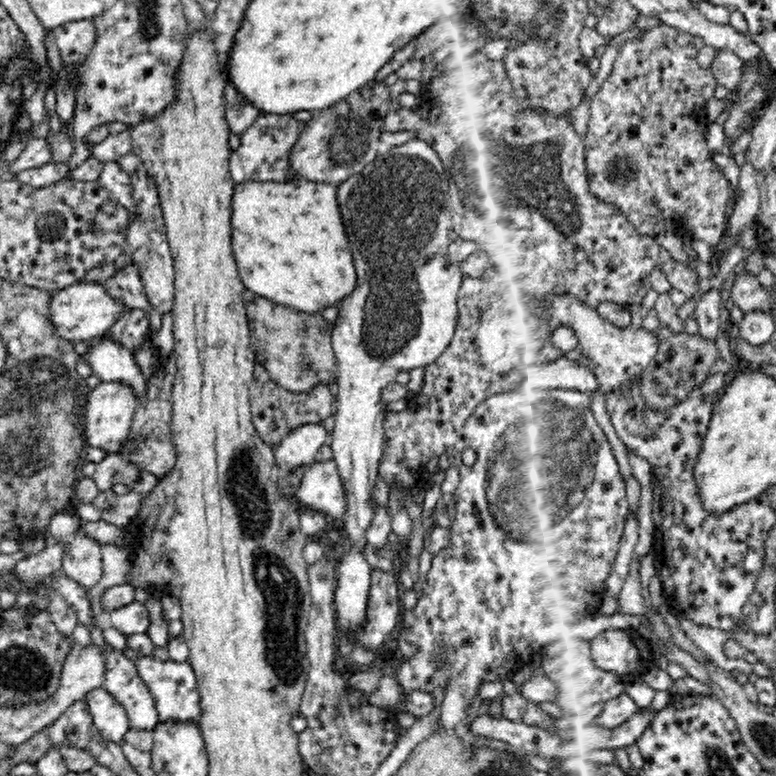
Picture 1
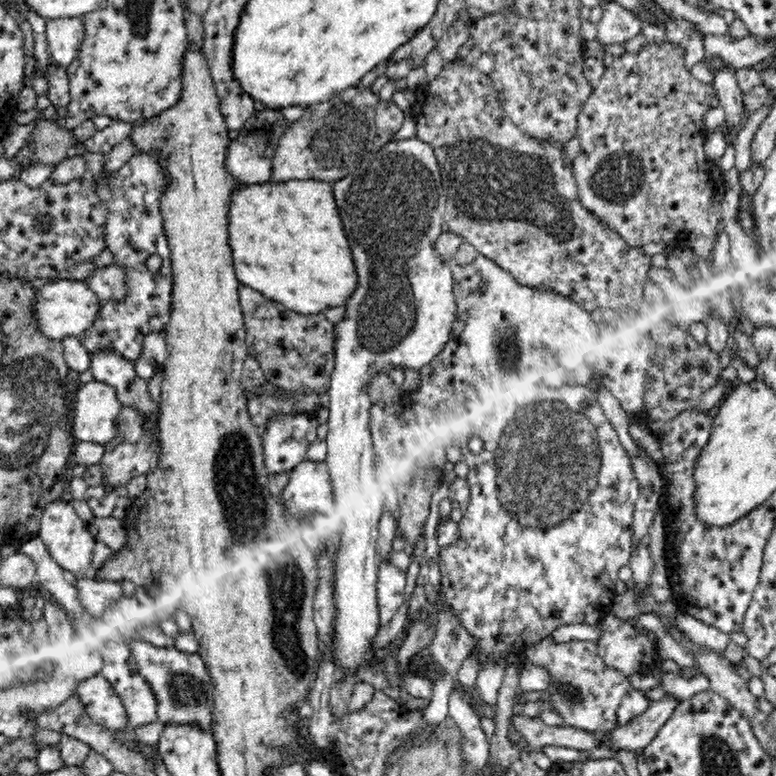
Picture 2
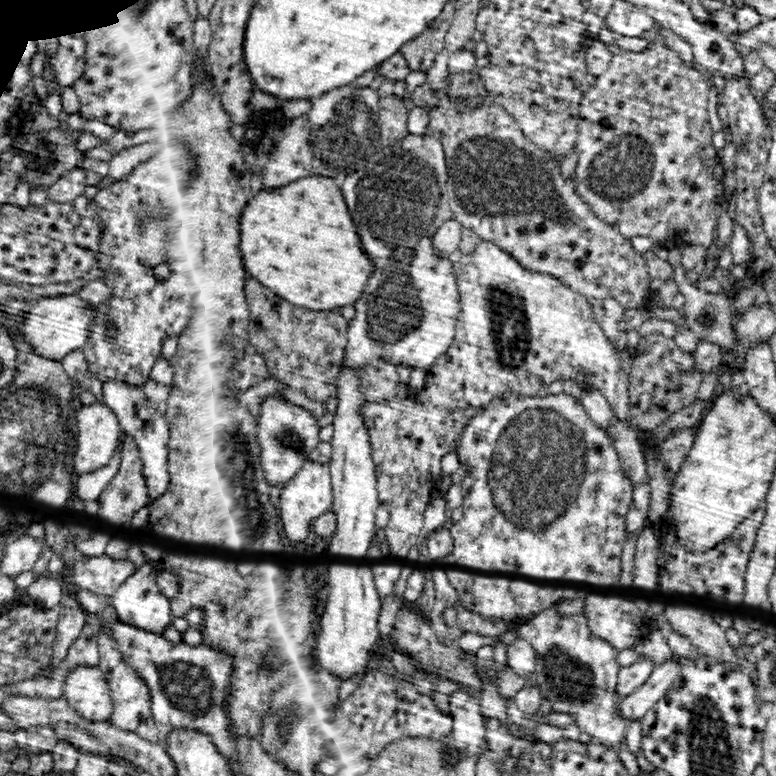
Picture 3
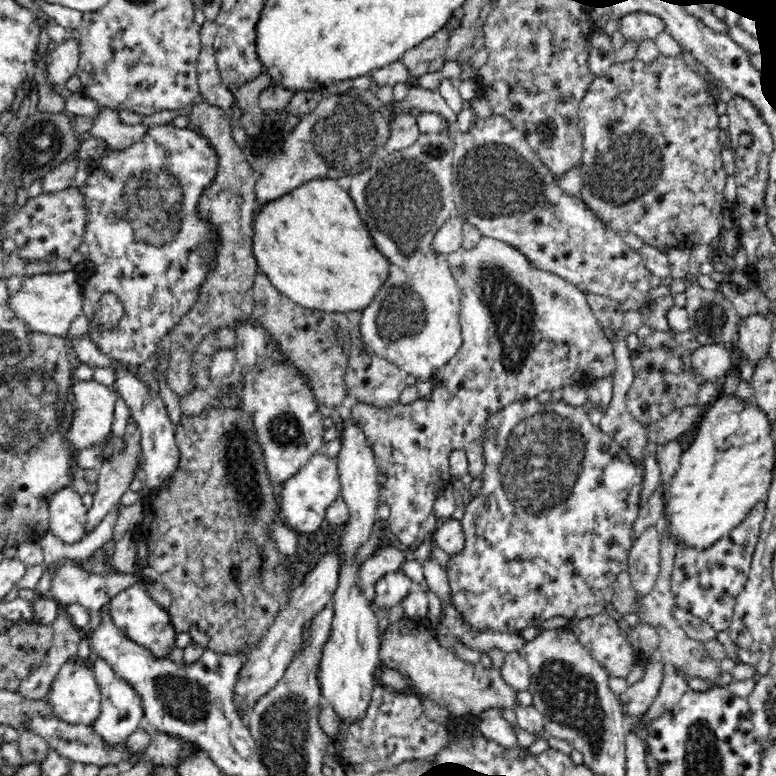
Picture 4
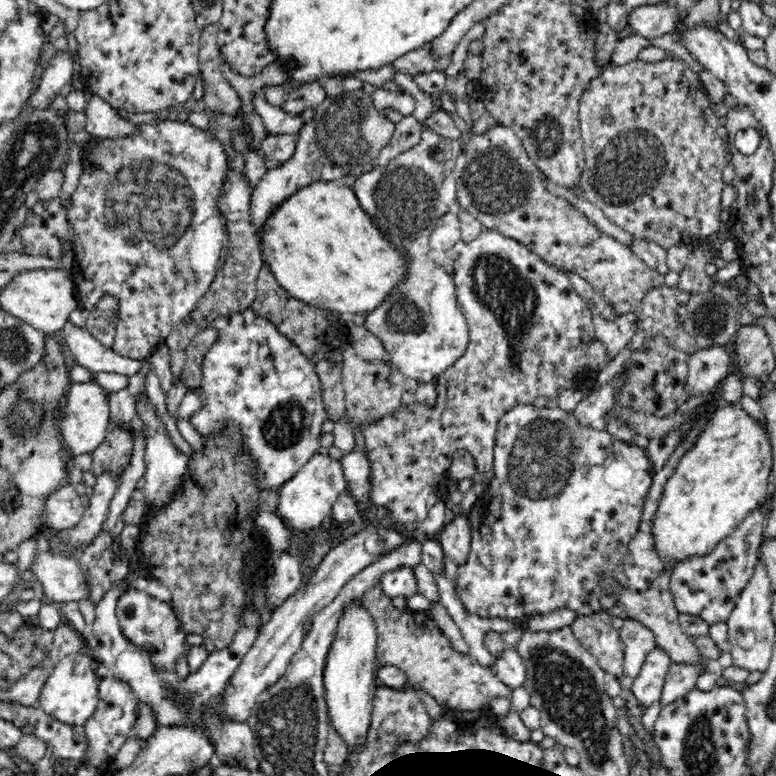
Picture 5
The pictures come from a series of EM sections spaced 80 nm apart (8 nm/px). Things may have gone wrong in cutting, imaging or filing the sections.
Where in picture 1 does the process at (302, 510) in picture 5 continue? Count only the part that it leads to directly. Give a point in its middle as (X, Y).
(322, 490)

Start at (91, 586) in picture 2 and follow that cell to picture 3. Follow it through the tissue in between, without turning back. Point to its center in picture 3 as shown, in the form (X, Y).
(100, 574)

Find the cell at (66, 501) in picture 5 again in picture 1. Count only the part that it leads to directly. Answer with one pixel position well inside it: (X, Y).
(81, 557)

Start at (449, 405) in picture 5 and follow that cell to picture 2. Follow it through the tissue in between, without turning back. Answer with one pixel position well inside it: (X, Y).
(508, 339)

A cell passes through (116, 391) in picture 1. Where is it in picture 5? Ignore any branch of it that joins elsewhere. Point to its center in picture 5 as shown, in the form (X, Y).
(85, 418)

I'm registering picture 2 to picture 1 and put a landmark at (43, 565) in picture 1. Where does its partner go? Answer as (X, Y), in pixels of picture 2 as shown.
(36, 562)

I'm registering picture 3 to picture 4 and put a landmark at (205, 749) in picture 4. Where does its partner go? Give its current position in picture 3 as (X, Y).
(210, 742)

